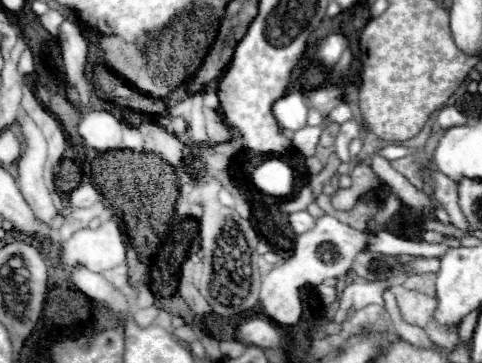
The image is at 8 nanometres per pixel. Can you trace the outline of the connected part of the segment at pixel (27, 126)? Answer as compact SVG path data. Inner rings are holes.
M22 112L18 116L18 124L22 134L22 154L16 160L16 168L18 168L16 182L22 196L30 204L32 212L36 214L36 218L50 224L52 218L58 214L58 210L52 204L50 192L44 186L44 178L42 178L42 166L46 162L48 144L40 128L34 124L34 120L28 114Z

